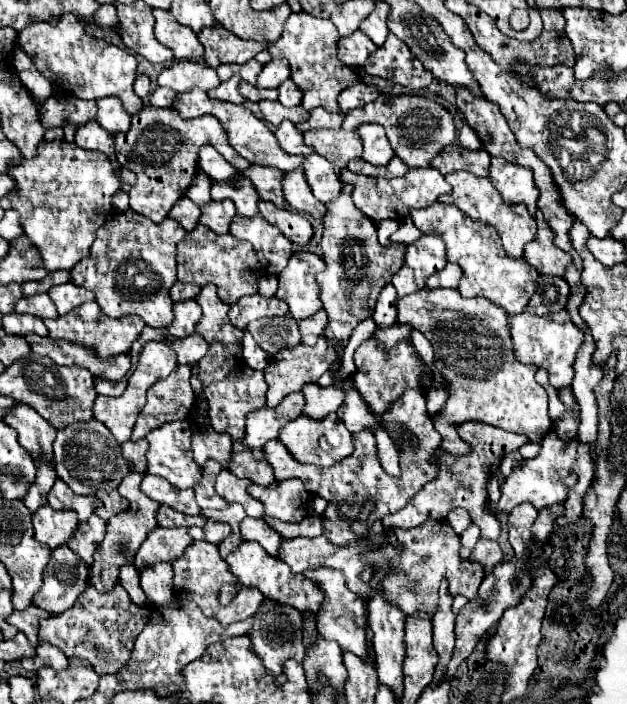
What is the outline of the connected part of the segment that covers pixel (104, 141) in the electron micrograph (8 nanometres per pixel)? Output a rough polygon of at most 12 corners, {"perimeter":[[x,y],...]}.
{"perimeter":[[98,122],[84,124],[76,132],[80,148],[98,150],[108,156],[114,174],[120,178],[120,162],[112,134]]}

